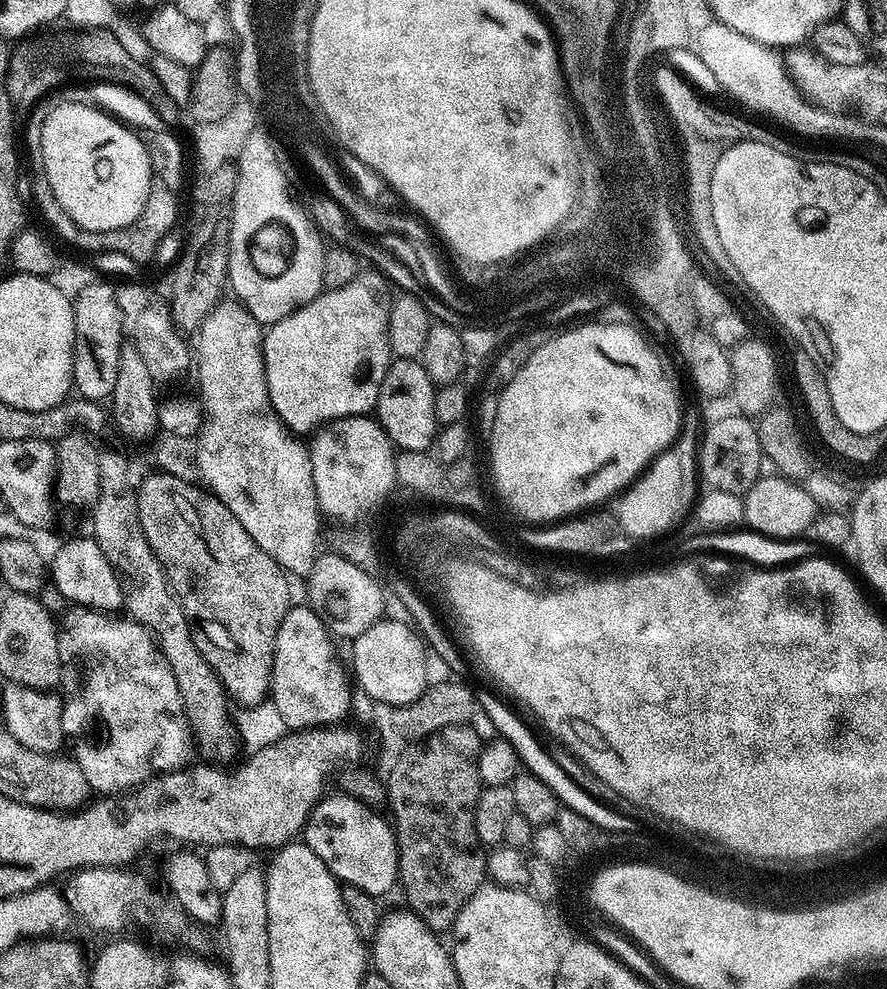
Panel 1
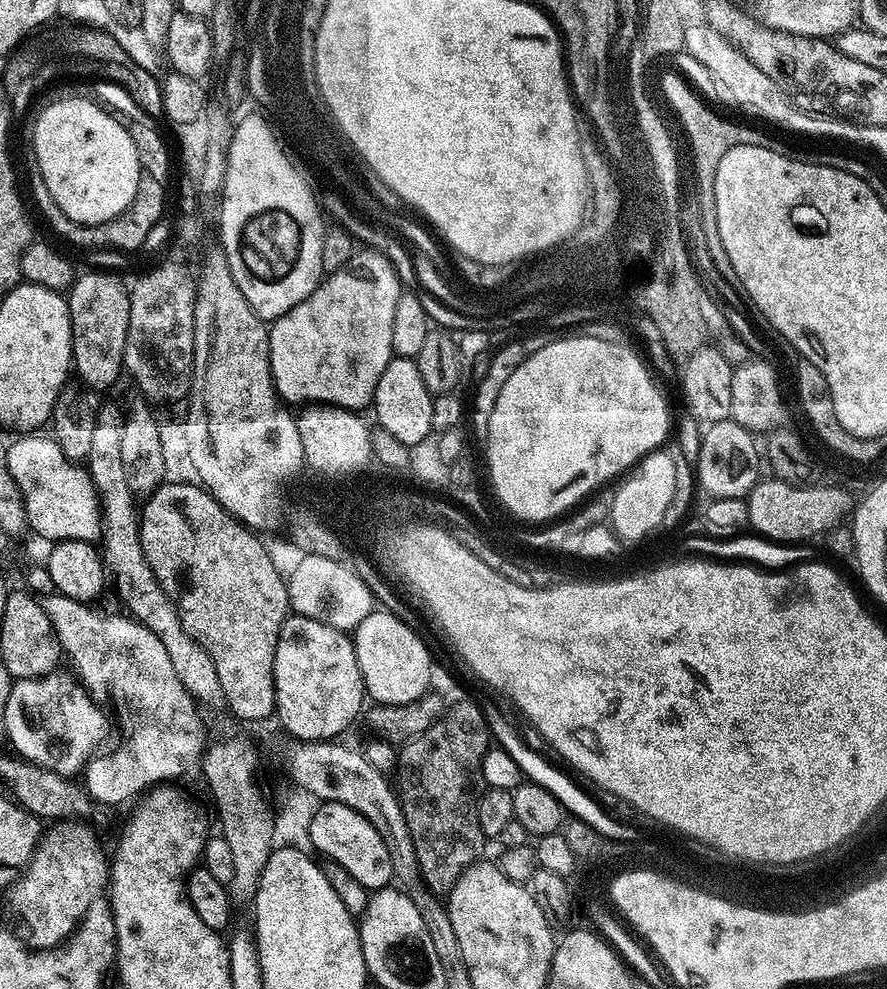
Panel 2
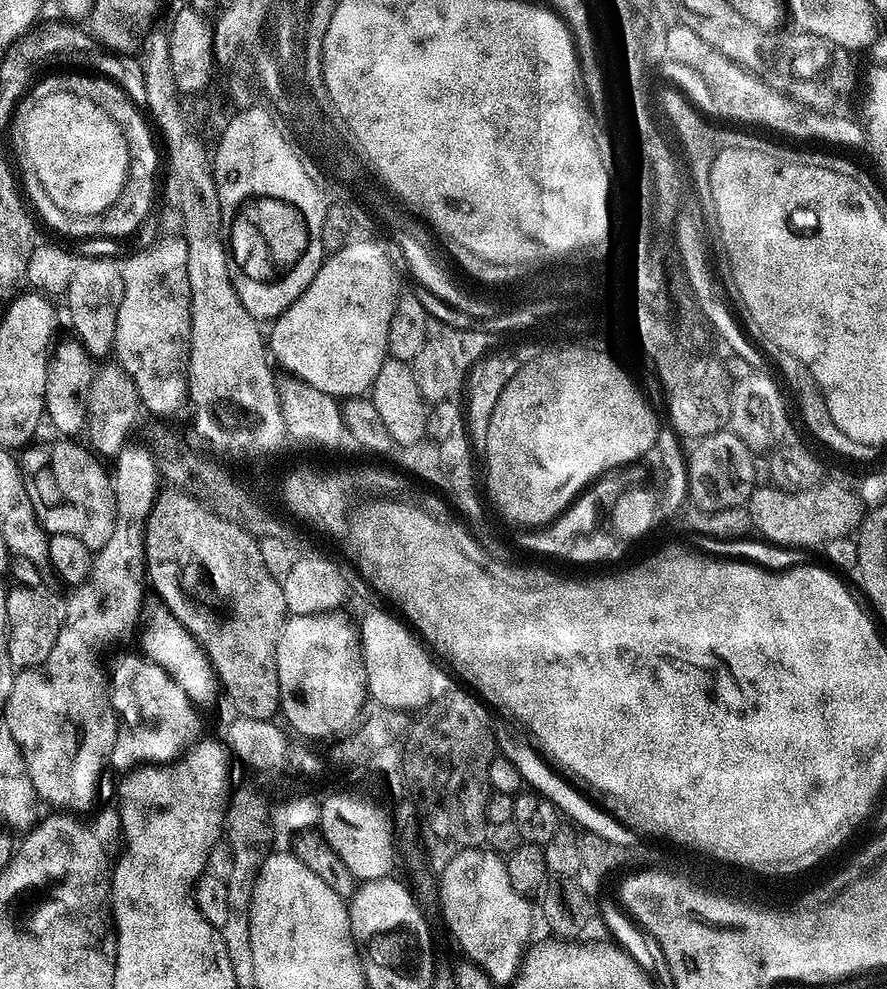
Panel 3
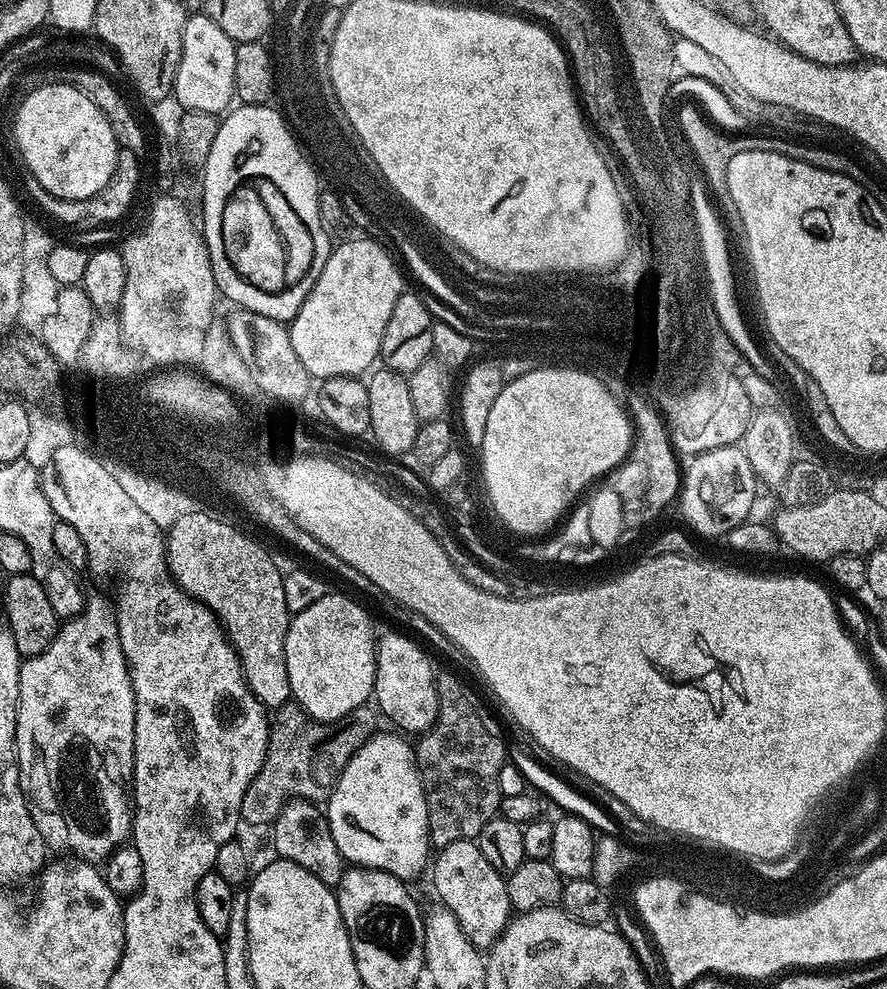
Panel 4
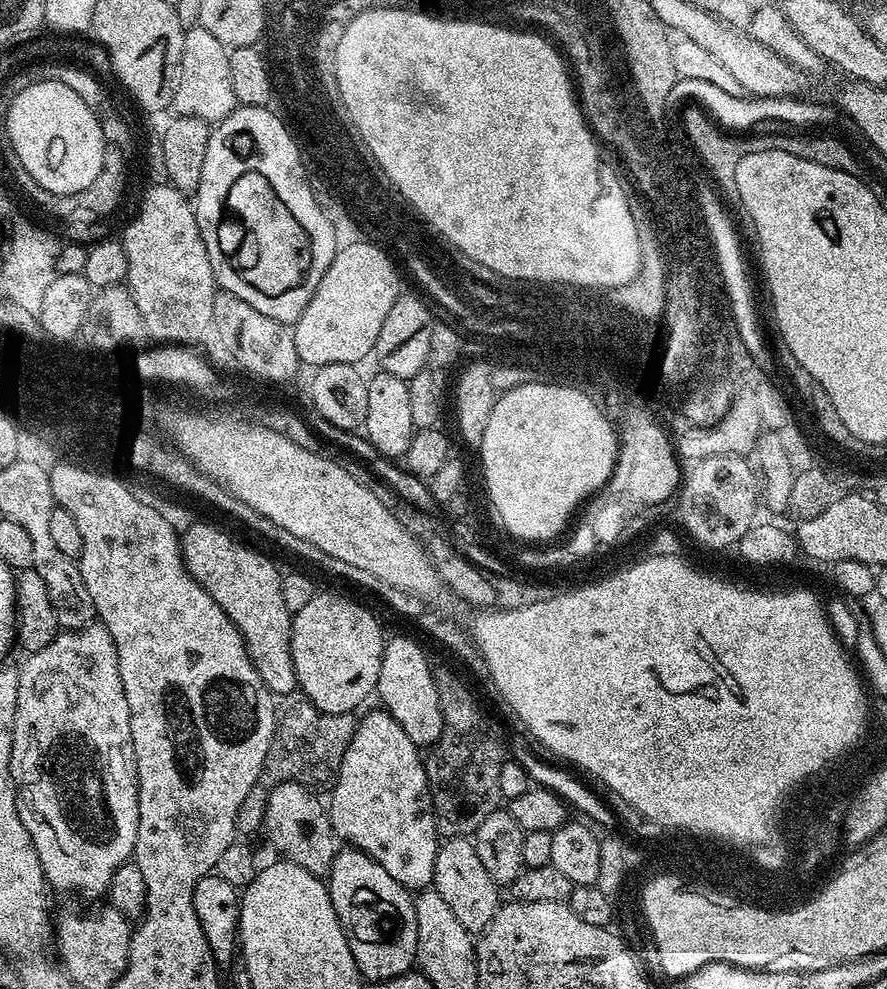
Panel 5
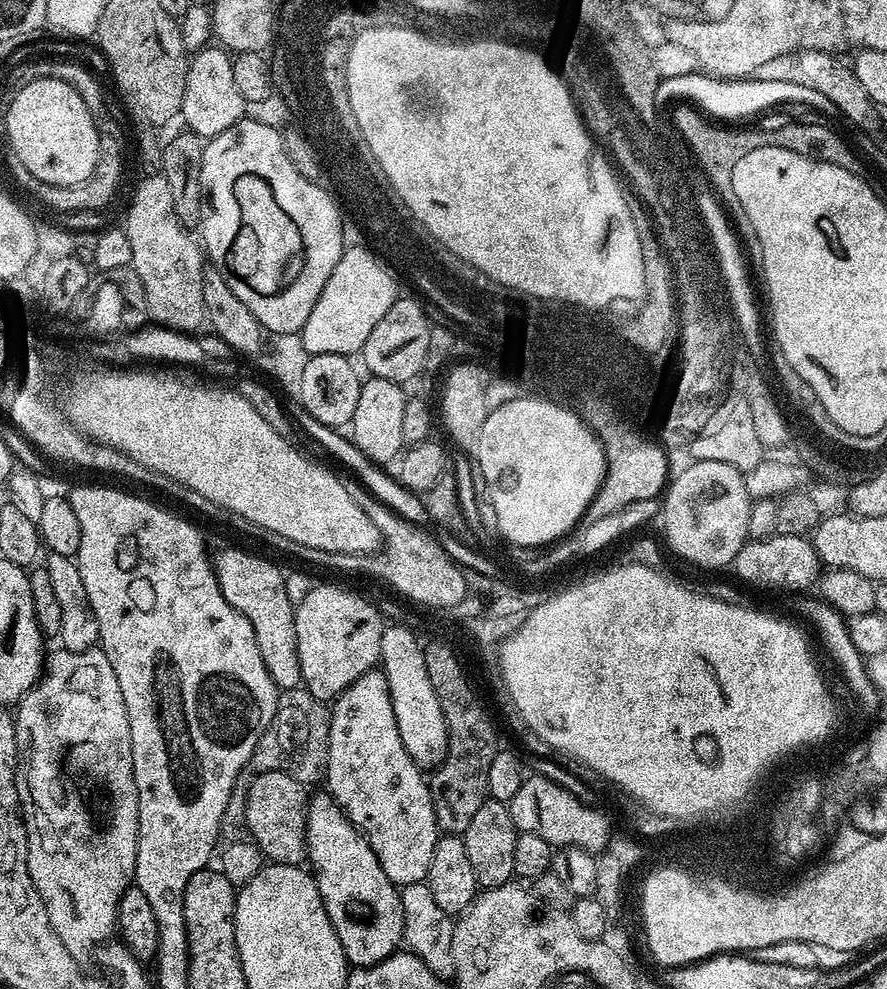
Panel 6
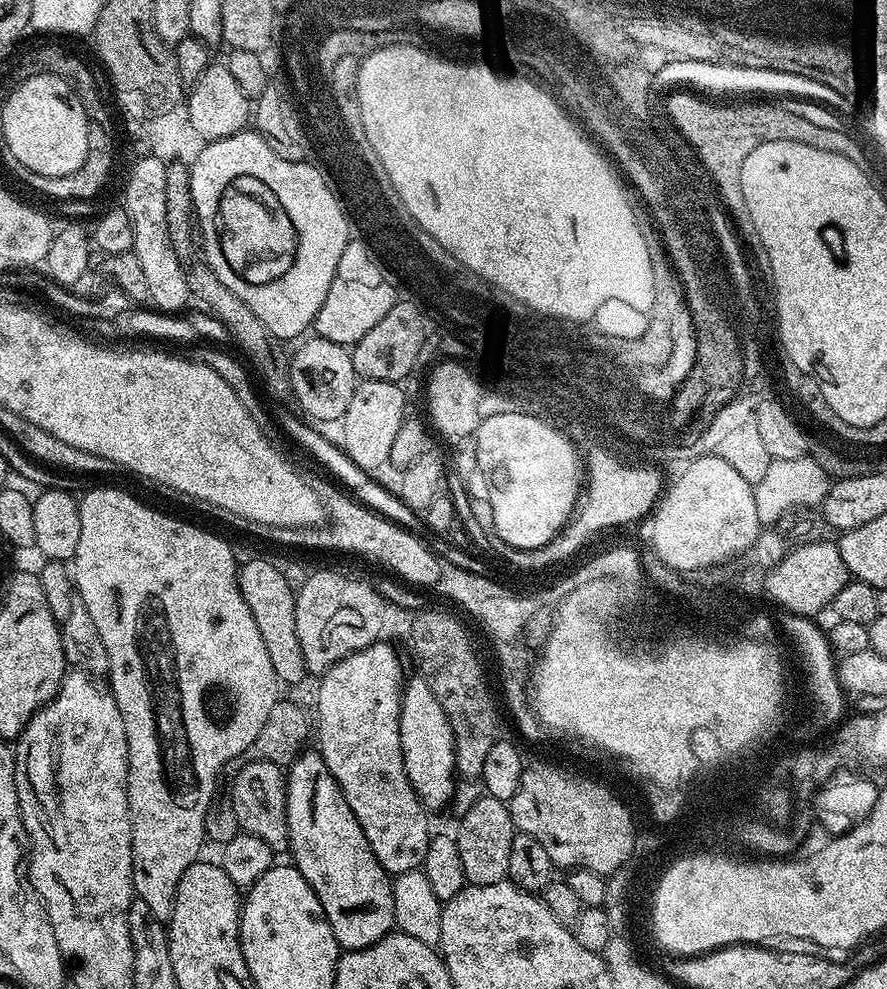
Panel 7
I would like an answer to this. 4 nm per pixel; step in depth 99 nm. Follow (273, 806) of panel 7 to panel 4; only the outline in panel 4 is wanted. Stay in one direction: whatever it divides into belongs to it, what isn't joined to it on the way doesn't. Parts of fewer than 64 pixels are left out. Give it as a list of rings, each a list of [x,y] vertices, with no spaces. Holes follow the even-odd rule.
[[[289,799],[274,817],[271,825],[272,844],[279,859],[289,860],[310,870],[310,874],[314,874],[328,888],[335,889],[344,877],[346,861],[334,842],[334,834],[330,834],[327,815],[316,808],[319,807],[313,801]]]

